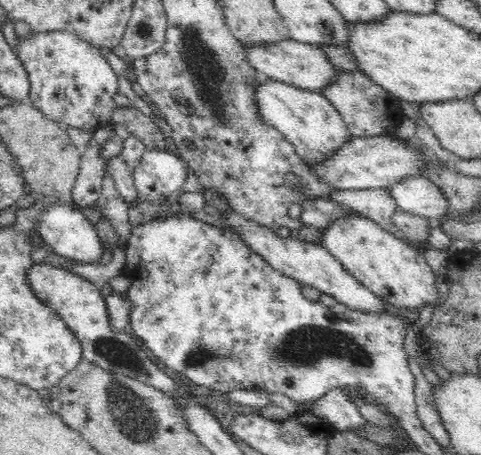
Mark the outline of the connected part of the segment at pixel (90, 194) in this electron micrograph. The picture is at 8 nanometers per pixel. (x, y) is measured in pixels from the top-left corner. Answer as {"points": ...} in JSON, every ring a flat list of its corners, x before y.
{"points":[[109,121,93,132,91,140,81,154,80,171,72,189,72,203,75,209,84,209,97,203,103,189,106,157,101,155,101,145,114,134,114,124]]}

